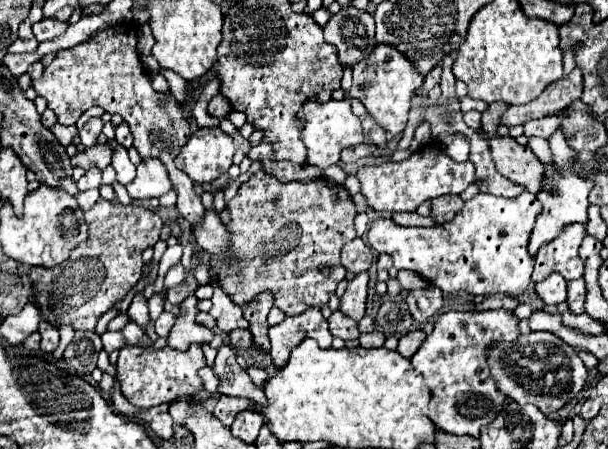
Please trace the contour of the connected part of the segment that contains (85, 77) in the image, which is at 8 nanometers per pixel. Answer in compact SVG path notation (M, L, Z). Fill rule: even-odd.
M135 24L97 30L89 40L69 50L59 50L53 62L43 70L41 78L33 82L33 88L47 100L47 106L57 114L57 122L63 126L73 126L91 106L99 106L109 114L121 114L123 122L131 128L135 138L133 146L139 156L143 160L159 158L165 164L173 190L177 192L177 210L185 220L195 224L205 214L201 196L195 194L193 180L175 168L175 158L191 136L189 120L171 92L161 100L161 94L153 90L151 76L143 70L137 52L137 36L139 28Z

